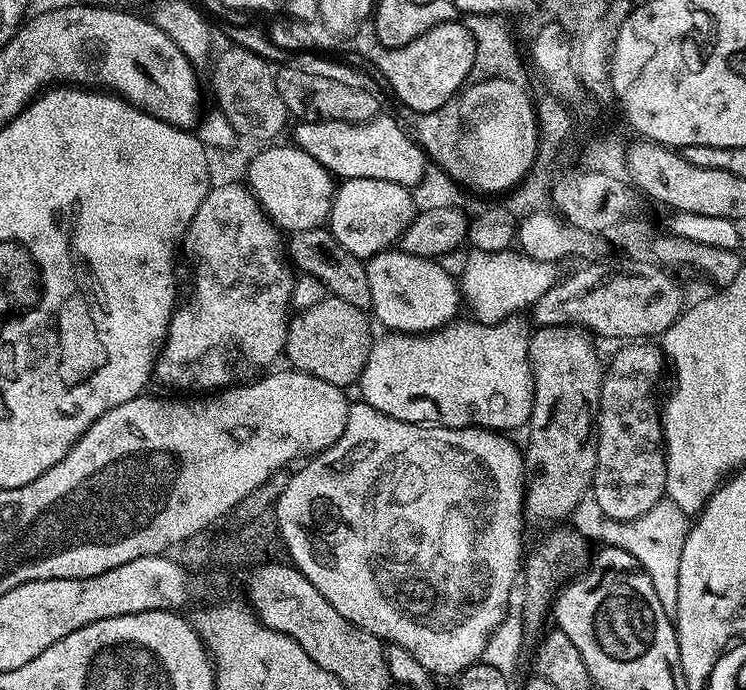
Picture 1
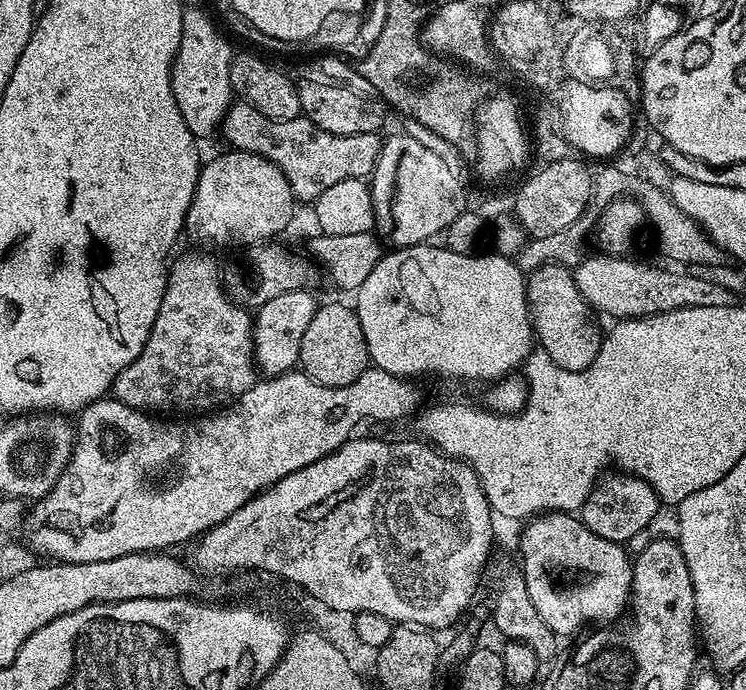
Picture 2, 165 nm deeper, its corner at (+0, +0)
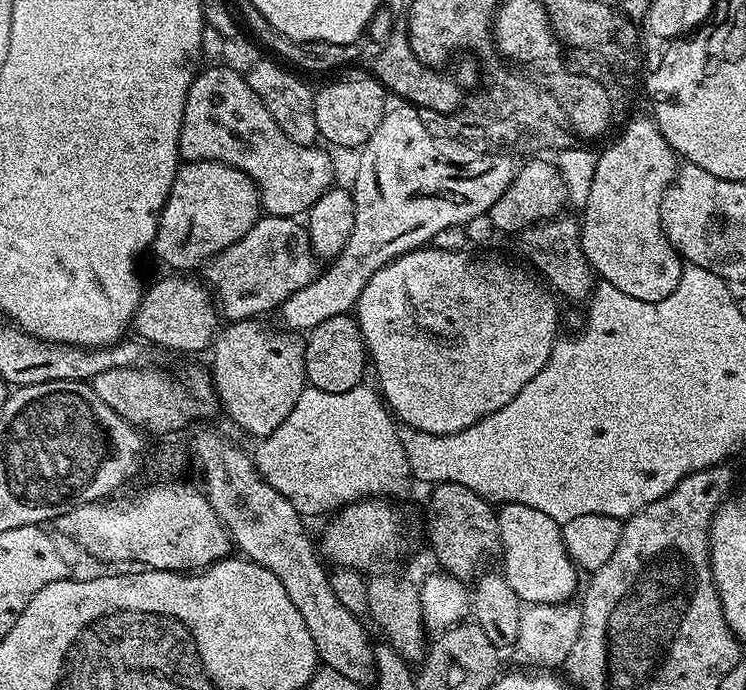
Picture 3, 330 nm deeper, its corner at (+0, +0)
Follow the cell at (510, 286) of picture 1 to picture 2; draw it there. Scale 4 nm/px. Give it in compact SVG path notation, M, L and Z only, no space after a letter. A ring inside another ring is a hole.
M604 168L592 180L592 196L588 199L588 207L582 210L578 222L568 227L566 232L559 232L553 236L547 236L541 240L529 239L524 248L514 257L517 264L524 270L538 270L544 264L565 264L567 268L575 269L577 265L586 259L584 243L590 240L595 233L597 224L600 223L601 211L606 205L613 203L617 198L624 198L632 188L635 199L638 201L647 223L652 224L656 231L656 244L660 252L668 260L673 260L673 265L693 264L693 269L708 270L704 268L716 268L719 264L729 263L730 257L723 249L713 242L711 237L704 232L695 221L687 216L675 205L663 187L656 187L648 181L640 178L639 175L627 176L616 168Z

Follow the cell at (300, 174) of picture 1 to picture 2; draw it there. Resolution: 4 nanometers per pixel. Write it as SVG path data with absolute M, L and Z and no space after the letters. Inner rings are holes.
M224 150L221 156L216 156L212 161L205 163L200 170L200 177L196 183L194 190L194 198L190 202L190 210L188 211L188 219L186 221L187 235L192 235L194 239L201 240L201 245L212 246L208 244L244 244L243 246L251 246L254 244L262 244L271 241L288 223L292 220L292 204L294 205L294 197L290 190L290 182L286 182L286 174L282 174L282 170L278 170L278 166L274 166L274 162L270 162L266 158L256 156L252 152L238 152L235 150Z

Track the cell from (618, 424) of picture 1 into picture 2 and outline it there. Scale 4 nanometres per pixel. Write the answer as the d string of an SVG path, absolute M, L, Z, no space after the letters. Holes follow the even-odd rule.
M629 474L605 475L596 481L589 496L578 511L578 519L598 538L606 538L615 544L627 545L662 509L658 494L646 481Z

